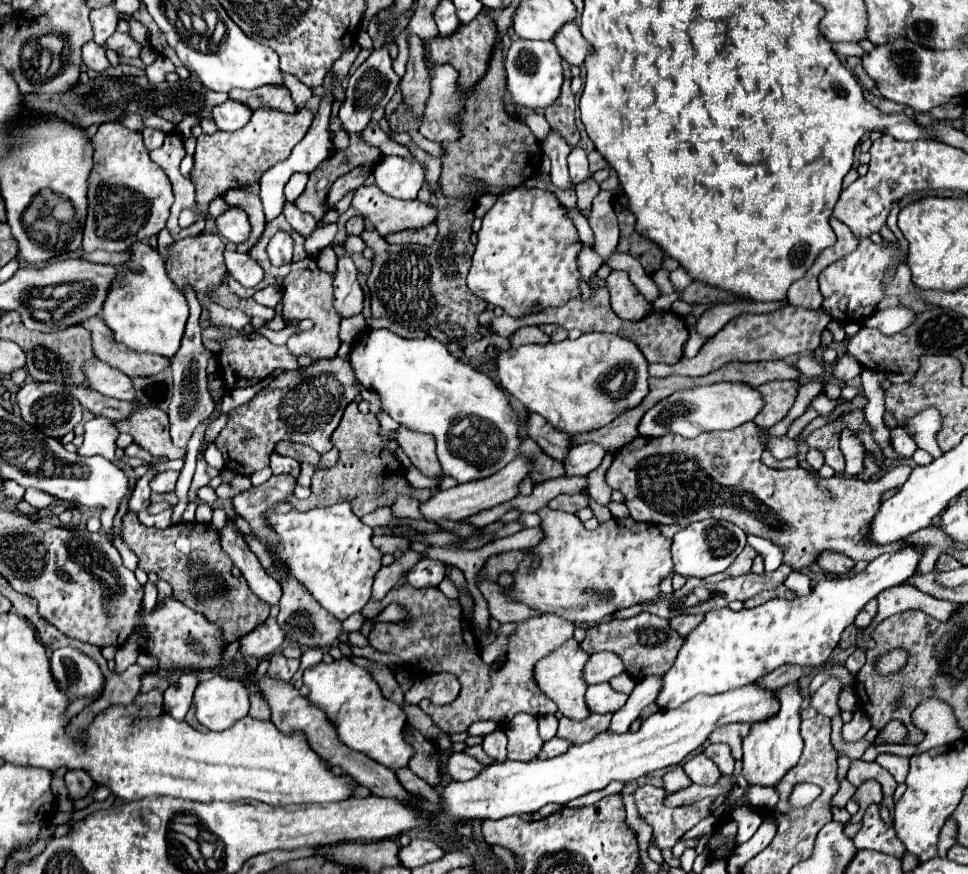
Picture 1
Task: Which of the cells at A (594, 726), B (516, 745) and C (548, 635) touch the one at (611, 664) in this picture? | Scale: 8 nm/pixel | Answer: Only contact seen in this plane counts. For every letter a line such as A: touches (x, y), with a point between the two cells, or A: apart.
A: apart
B: apart
C: apart

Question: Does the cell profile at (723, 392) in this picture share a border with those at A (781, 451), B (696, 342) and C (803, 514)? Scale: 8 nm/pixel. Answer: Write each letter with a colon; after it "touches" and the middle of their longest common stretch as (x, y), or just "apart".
A: apart
B: apart
C: touches (697, 435)

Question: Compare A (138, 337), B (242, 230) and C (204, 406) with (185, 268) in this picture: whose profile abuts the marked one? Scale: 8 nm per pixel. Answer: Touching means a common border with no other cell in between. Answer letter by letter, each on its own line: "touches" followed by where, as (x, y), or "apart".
A: touches (169, 277)
B: touches (220, 236)
C: touches (195, 293)

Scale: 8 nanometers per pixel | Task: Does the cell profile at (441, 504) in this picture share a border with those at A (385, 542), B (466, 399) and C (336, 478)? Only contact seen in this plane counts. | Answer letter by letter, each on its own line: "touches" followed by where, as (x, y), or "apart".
A: apart
B: touches (502, 467)
C: touches (427, 499)

